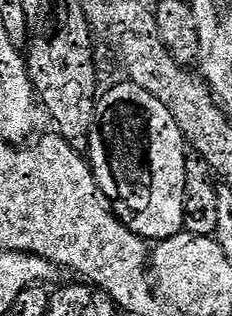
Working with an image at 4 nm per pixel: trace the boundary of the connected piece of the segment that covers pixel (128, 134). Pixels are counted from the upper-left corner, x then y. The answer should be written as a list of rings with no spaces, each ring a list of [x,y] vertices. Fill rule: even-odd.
[[[130,80],[113,86],[96,99],[87,161],[95,168],[97,186],[114,214],[132,234],[156,244],[185,230],[185,158],[187,143],[175,117],[163,104]]]

